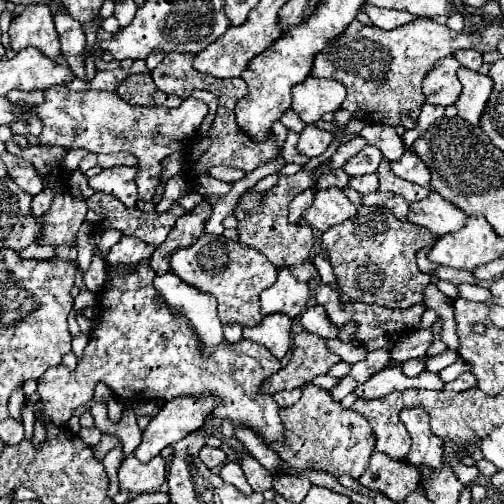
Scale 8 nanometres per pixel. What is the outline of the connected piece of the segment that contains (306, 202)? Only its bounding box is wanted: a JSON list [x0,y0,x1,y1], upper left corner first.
[290,188,314,224]

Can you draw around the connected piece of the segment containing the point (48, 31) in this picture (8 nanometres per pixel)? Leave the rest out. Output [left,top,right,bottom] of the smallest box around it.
[8,4,60,58]

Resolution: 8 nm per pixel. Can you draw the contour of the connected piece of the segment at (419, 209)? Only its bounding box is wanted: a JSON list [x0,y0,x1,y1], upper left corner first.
[406,192,466,236]

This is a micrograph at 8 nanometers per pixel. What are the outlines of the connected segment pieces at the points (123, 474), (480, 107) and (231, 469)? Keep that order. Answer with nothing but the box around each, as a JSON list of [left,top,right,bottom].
[[118,454,166,494],[456,68,492,126],[220,462,254,496]]

